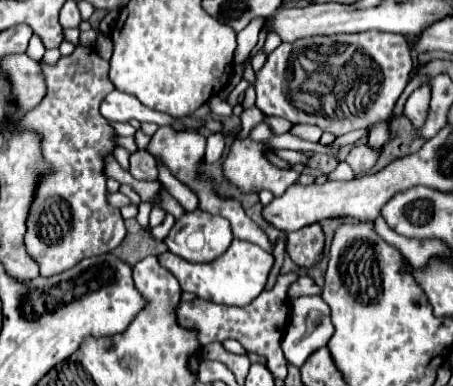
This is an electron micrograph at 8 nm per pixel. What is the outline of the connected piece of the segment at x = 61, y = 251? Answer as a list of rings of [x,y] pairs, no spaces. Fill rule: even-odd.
[[[78,47],[70,57],[62,57],[56,65],[42,65],[42,69],[46,75],[48,93],[38,107],[24,115],[22,125],[36,129],[44,137],[42,153],[44,159],[52,165],[52,173],[48,173],[48,177],[44,177],[44,181],[40,183],[36,201],[30,207],[26,251],[38,263],[40,277],[52,277],[56,273],[72,269],[72,265],[78,265],[86,257],[116,249],[126,235],[126,227],[120,211],[116,207],[110,207],[106,201],[106,175],[102,171],[104,155],[114,149],[114,129],[98,111],[102,99],[110,91],[114,91],[114,85],[108,79],[108,61],[104,61],[94,49]]]

